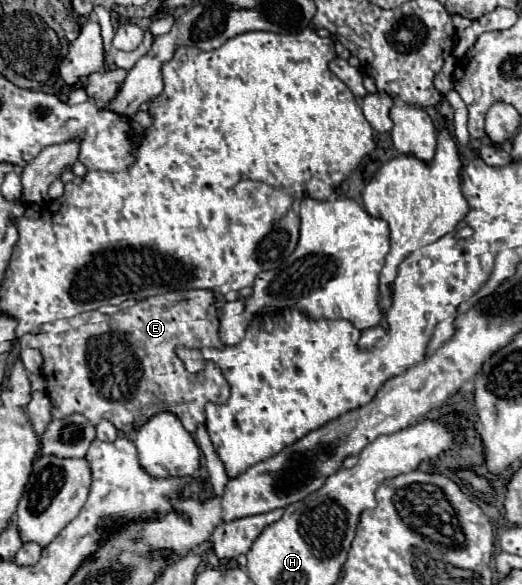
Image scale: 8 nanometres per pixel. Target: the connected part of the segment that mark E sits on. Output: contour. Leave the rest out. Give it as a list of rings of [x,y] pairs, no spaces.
[[[179,290],[179,292],[167,292],[167,294],[161,294],[161,296],[153,296],[153,298],[147,298],[147,300],[141,300],[137,302],[133,308],[123,308],[119,310],[117,314],[113,316],[107,316],[107,314],[101,314],[99,310],[91,310],[91,312],[83,312],[79,316],[73,316],[73,318],[63,318],[63,320],[55,320],[55,322],[49,322],[49,324],[43,324],[39,328],[39,332],[33,332],[33,334],[25,334],[19,338],[19,346],[21,348],[39,348],[39,352],[43,354],[43,378],[47,380],[47,396],[51,400],[51,416],[53,418],[63,418],[63,416],[71,416],[71,414],[83,414],[93,426],[97,426],[101,420],[109,420],[119,432],[125,432],[125,434],[131,434],[135,432],[143,422],[147,422],[151,416],[159,414],[159,412],[175,412],[179,416],[179,420],[183,422],[183,426],[187,428],[187,432],[195,434],[197,432],[197,426],[205,424],[205,404],[207,402],[215,402],[215,404],[225,404],[231,396],[231,390],[229,390],[229,384],[227,380],[223,378],[221,370],[215,366],[215,364],[207,364],[205,370],[197,372],[197,374],[189,374],[189,382],[187,382],[187,370],[183,366],[183,362],[177,358],[175,354],[175,346],[183,344],[183,346],[191,346],[191,348],[221,348],[223,342],[219,340],[219,318],[217,318],[217,310],[213,306],[215,298],[213,298],[213,292],[209,290]]]

